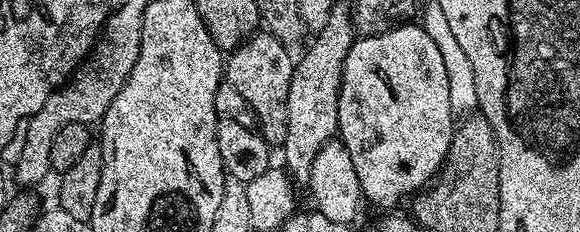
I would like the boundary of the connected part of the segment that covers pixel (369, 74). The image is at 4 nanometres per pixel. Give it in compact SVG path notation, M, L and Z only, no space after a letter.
M404 22L356 39L343 63L337 132L352 159L353 168L360 178L360 190L367 200L383 204L387 196L395 200L406 192L415 194L428 187L443 167L452 131L453 113L449 106L445 62L441 62L437 44L422 26Z

